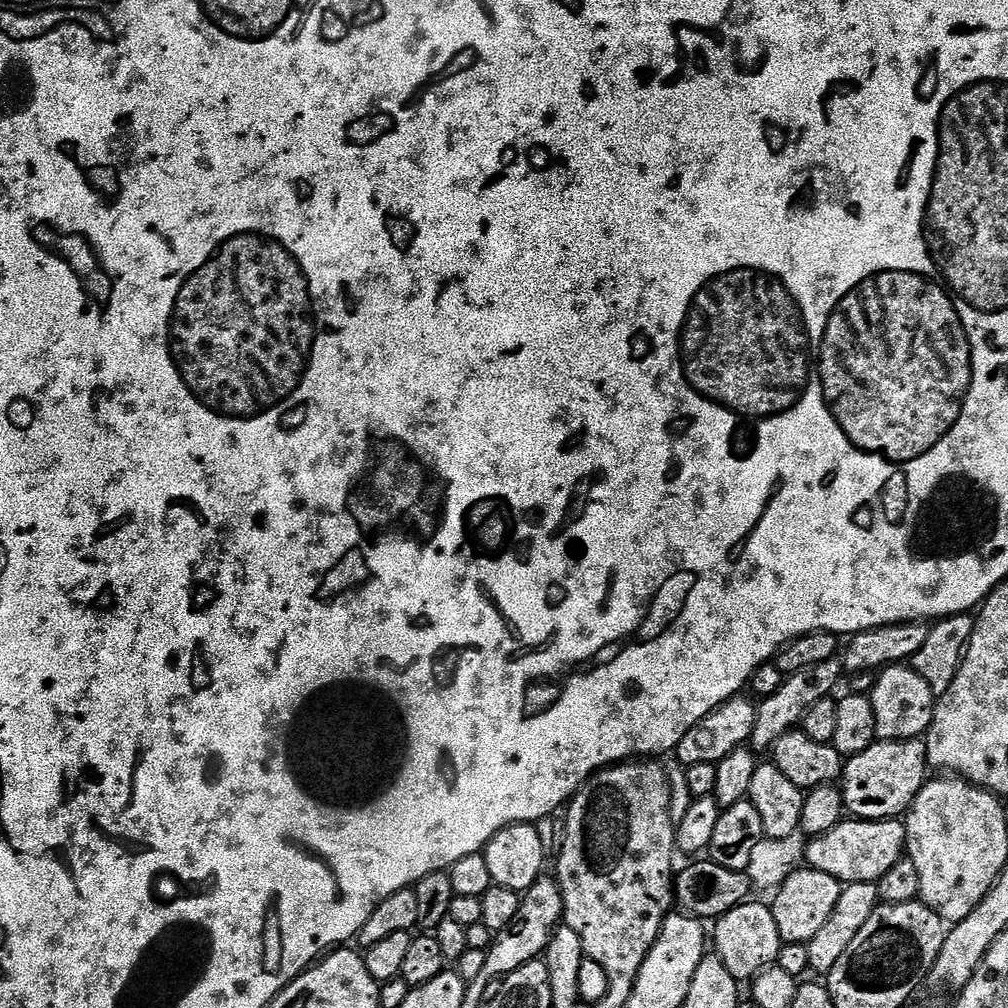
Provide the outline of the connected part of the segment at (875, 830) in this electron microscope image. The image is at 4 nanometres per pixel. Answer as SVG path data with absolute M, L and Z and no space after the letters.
M845 819L837 828L826 834L809 839L807 867L817 868L820 872L830 874L841 885L866 882L875 884L902 859L906 852L904 826L899 819L891 820L857 820Z

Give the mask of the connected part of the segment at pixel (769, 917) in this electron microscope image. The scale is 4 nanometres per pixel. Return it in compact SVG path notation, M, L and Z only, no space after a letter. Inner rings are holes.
M752 903L739 904L734 910L719 917L714 924L716 927L715 955L719 956L726 970L730 970L730 974L738 982L751 982L755 980L759 972L773 967L782 947L778 934L778 922L774 922L771 907L767 903Z

